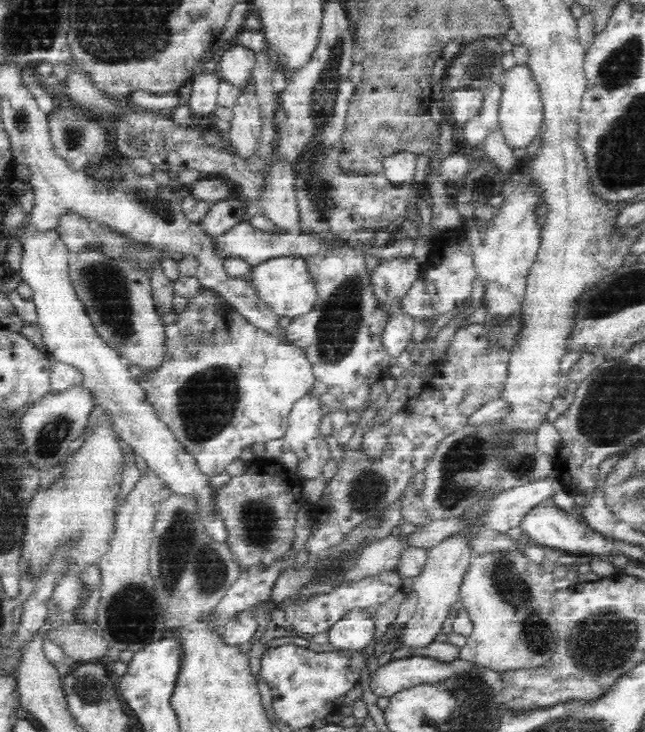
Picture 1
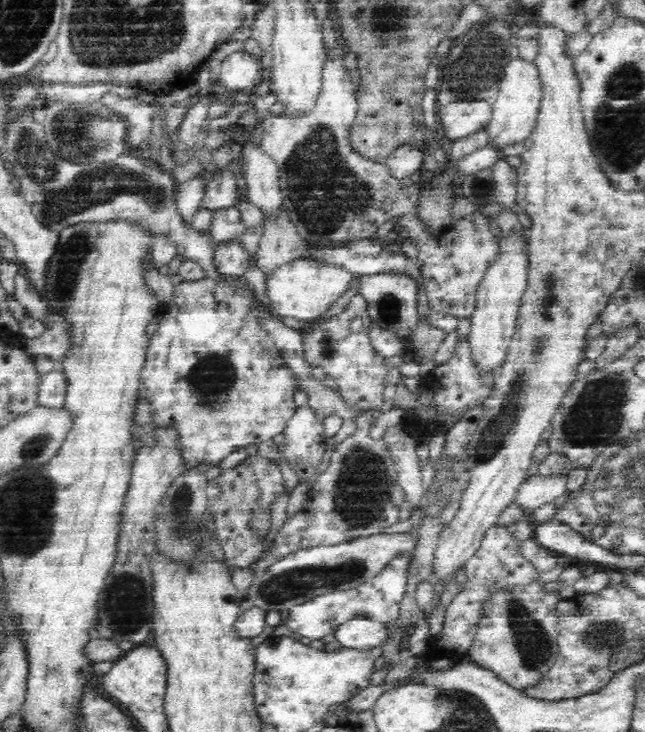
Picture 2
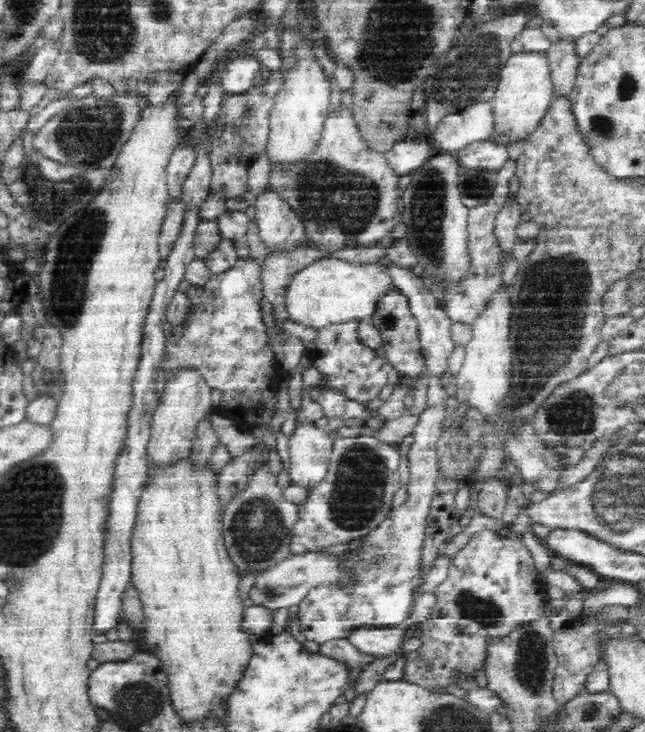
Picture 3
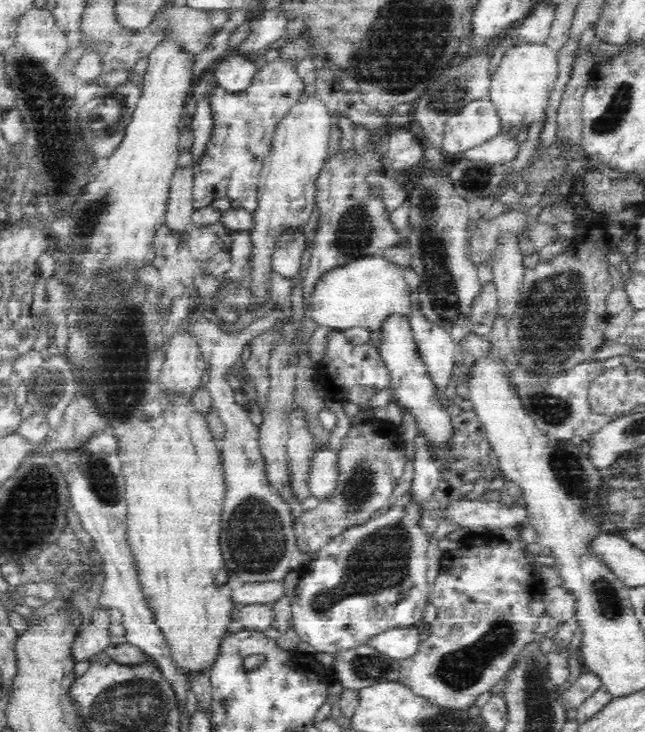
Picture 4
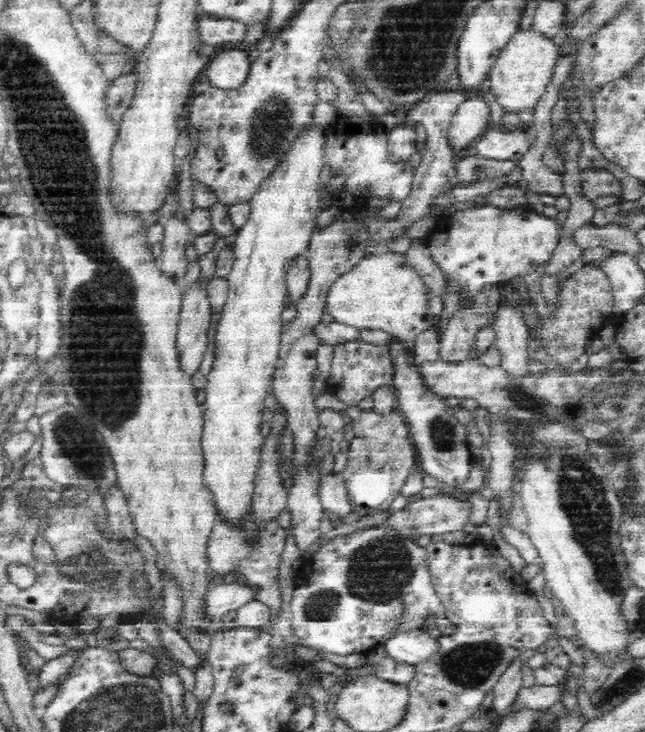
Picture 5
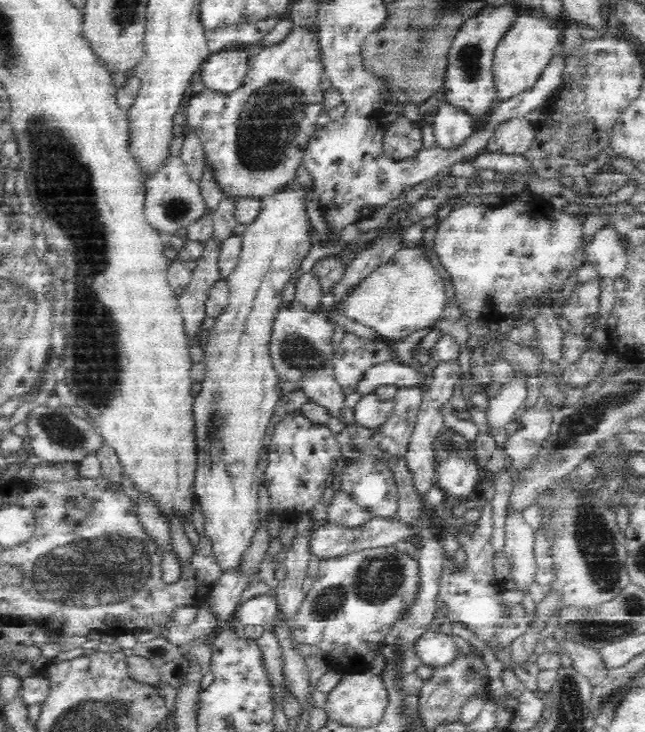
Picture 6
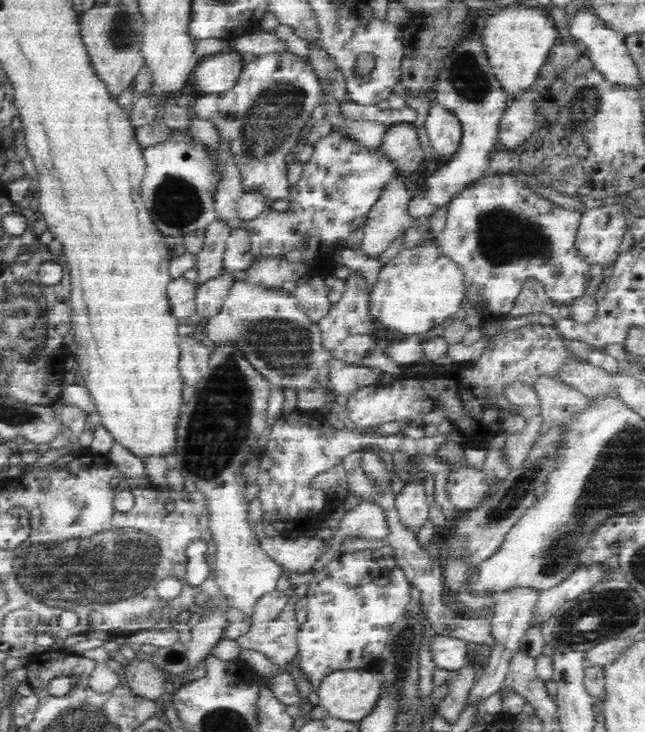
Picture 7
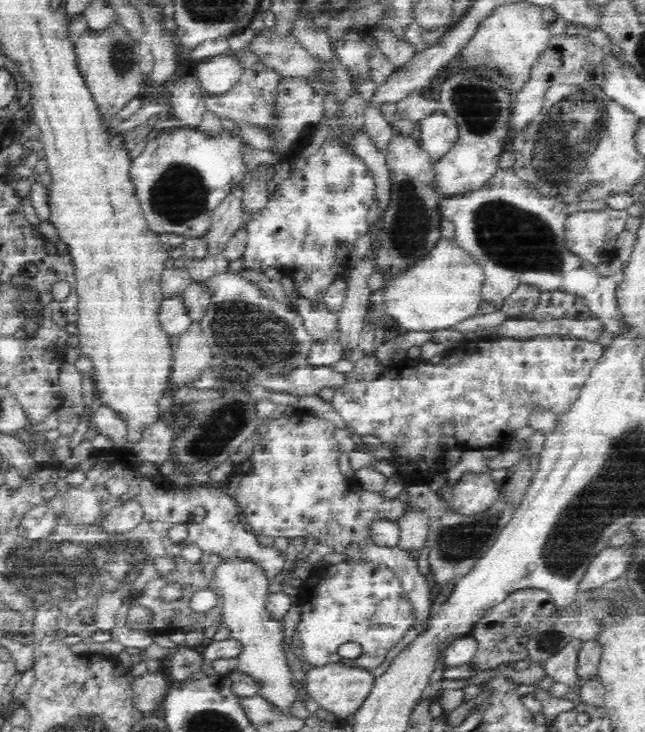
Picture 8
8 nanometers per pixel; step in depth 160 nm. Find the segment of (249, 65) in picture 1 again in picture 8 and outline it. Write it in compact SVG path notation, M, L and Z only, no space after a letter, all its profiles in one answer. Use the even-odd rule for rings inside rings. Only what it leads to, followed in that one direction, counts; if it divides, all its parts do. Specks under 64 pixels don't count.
M228 53L195 65L195 75L204 94L221 95L240 80L243 68L238 55Z

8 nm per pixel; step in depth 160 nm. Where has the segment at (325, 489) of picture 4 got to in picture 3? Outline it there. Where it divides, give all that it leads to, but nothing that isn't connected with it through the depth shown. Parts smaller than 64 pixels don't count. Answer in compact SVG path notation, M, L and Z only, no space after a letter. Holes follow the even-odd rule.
M295 423L295 429L289 440L289 453L291 458L291 470L289 472L292 483L312 492L328 474L330 468L330 456L333 450L333 439L328 437L325 430L315 424L300 425Z

